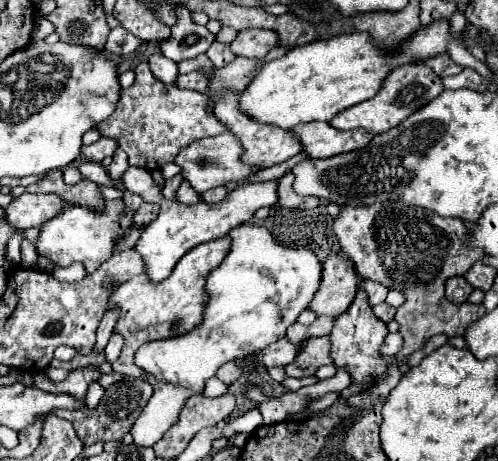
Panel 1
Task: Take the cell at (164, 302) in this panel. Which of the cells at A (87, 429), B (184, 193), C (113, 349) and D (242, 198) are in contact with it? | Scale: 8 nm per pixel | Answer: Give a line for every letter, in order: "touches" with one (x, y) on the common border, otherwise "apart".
A: touches (133, 376)
B: apart
C: touches (121, 346)
D: touches (181, 258)

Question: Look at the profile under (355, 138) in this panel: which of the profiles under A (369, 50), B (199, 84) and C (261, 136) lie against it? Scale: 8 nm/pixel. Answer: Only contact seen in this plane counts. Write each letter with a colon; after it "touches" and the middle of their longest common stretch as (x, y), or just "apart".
A: touches (309, 122)
B: apart
C: touches (297, 139)

